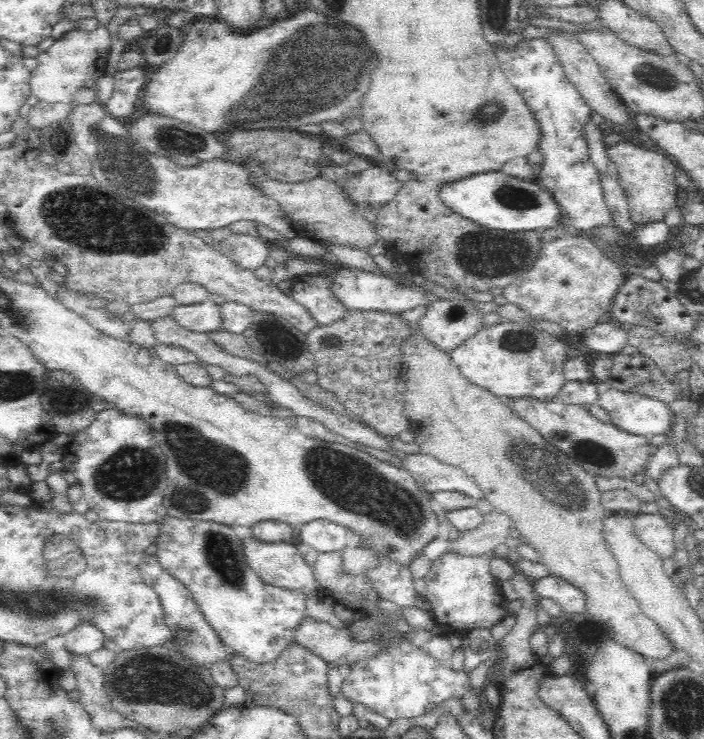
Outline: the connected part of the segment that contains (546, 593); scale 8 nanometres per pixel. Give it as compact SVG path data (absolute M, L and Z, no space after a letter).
M546 576L534 581L534 595L538 600L554 601L561 608L561 612L572 614L584 610L584 595L568 583L568 581Z

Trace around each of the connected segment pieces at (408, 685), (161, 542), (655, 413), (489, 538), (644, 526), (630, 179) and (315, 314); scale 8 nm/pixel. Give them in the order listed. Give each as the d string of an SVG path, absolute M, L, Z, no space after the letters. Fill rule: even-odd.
M342 551L319 553L318 559L312 568L317 586L320 588L319 597L323 603L330 605L330 610L334 612L334 616L338 620L342 621L347 627L355 624L354 622L358 624L360 620L366 620L370 624L370 630L378 632L378 636L374 636L371 641L375 645L375 651L371 655L357 660L354 666L350 666L350 669L345 673L341 685L341 694L345 698L352 703L363 704L366 708L370 708L392 721L399 718L414 718L428 714L448 698L463 696L463 702L468 712L484 719L482 693L470 692L468 674L464 674L463 671L454 672L451 669L450 661L438 662L423 647L414 646L407 634L399 632L398 620L400 620L400 616L394 612L384 613L379 608L379 603L383 599L374 583L363 578L353 579L351 575L344 571Z
M166 515L163 519L156 522L158 525L158 532L154 539L154 546L156 546L155 555L158 559L158 565L164 569L172 579L176 579L192 594L193 600L200 608L201 613L205 616L205 620L210 624L210 627L218 634L218 637L222 641L222 644L226 646L229 652L236 651L246 657L248 660L254 662L268 662L274 660L280 652L284 650L292 641L295 640L294 630L298 628L298 624L302 622L302 618L306 615L305 599L304 597L292 593L290 591L284 591L284 589L278 589L276 587L268 586L264 584L262 580L248 567L243 553L243 540L236 535L234 527L216 523L214 521L180 518L170 515Z
M596 381L596 383L598 392L597 402L602 405L608 413L612 414L612 420L616 422L616 426L629 433L640 434L640 436L669 435L672 433L676 413L670 409L669 403L649 396L616 390L604 381Z
M485 500L475 503L481 511L481 523L472 530L459 533L450 541L449 552L458 557L473 558L491 556L496 546L506 538L515 537L511 520L499 510L493 509Z
M662 514L633 515L633 527L640 542L652 549L660 558L674 556L674 525Z
M621 141L616 146L608 147L608 155L614 162L620 184L628 197L633 226L663 222L668 212L677 205L679 186L674 176L679 171L678 166L661 151L648 150L635 141Z
M304 274L294 278L291 299L307 310L316 326L332 324L346 311L332 296L327 274Z

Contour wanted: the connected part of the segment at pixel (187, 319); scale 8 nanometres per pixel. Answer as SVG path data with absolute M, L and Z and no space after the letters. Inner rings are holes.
M212 299L190 306L174 305L169 317L178 326L196 333L219 330L217 326L217 306Z

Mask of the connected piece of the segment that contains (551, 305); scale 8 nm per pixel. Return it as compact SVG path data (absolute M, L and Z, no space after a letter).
M566 232L562 237L541 244L532 266L504 288L503 296L528 318L550 321L565 333L578 334L592 328L627 276L621 265L590 237Z

